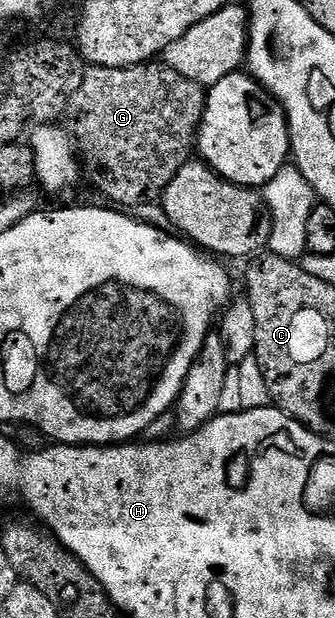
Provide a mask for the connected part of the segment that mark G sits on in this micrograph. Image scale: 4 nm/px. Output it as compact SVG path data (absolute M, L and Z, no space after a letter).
M162 62L141 63L138 67L97 67L91 65L87 67L85 77L81 81L81 89L77 89L77 93L73 93L73 97L67 102L65 119L71 122L69 134L77 148L78 154L82 156L85 163L85 158L87 158L87 163L93 170L103 170L107 174L100 177L99 183L103 186L104 193L115 202L112 204L118 205L123 209L131 209L127 207L139 207L142 203L153 202L154 199L156 202L162 196L163 190L169 185L169 181L173 181L173 177L177 177L179 170L192 158L193 152L197 147L199 125L203 120L203 110L206 104L207 91L200 83L194 83L189 81L187 77L181 77L172 67L168 67Z

